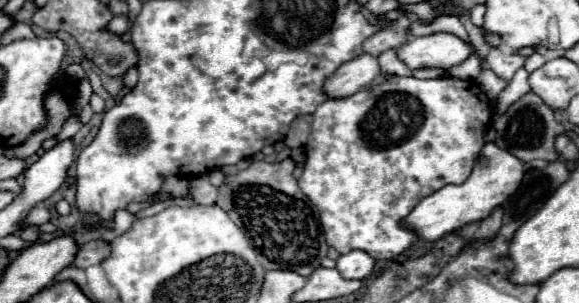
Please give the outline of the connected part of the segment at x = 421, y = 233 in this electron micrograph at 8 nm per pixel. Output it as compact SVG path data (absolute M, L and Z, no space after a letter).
M487 142L473 166L473 172L469 174L469 178L455 186L443 186L441 190L433 192L431 196L423 198L403 220L401 224L415 232L421 240L427 242L435 242L439 238L443 238L449 232L459 230L461 226L469 224L469 222L477 222L481 218L487 218L497 206L501 206L511 194L515 194L515 190L519 188L523 180L523 162L519 158L515 158L513 154L509 154L507 150L497 148L493 142Z

